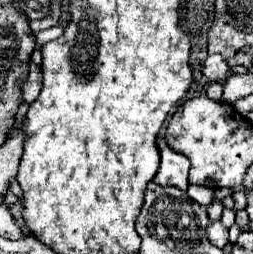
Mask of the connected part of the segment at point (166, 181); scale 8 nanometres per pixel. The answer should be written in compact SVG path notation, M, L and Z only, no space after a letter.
M161 135L157 137L157 145L159 145L159 155L161 155L161 165L153 181L163 187L179 187L181 191L187 191L189 187L187 157L183 157L181 153L175 153L169 145L165 145L165 139Z

